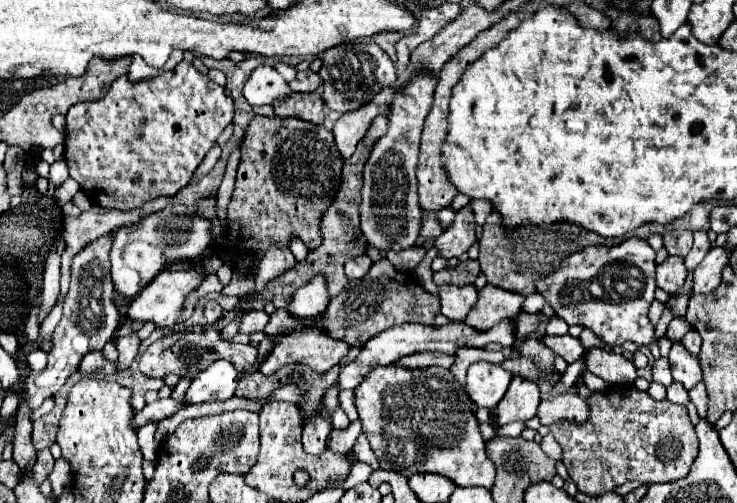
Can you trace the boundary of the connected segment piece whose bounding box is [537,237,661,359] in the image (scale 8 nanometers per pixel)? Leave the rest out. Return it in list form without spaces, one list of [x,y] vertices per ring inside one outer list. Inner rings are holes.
[[[631,237],[615,247],[599,245],[573,253],[555,273],[539,281],[537,291],[553,305],[555,315],[569,325],[585,325],[607,345],[633,341],[637,345],[651,345],[655,359],[661,356],[655,345],[655,329],[647,317],[649,305],[655,299],[655,251],[647,241]],[[593,279],[599,279],[603,285],[603,297],[591,295],[589,285]]]

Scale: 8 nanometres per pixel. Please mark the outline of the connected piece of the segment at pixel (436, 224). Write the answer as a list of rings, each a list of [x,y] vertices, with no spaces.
[[[427,213],[427,215],[423,217],[423,233],[419,235],[419,241],[417,241],[415,245],[423,245],[423,241],[429,239],[429,237],[437,239],[441,233],[443,233],[441,221],[439,221],[437,217],[433,217],[433,213]]]

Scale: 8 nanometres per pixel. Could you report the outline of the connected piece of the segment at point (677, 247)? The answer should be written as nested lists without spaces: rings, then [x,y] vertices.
[[[675,229],[675,231],[663,235],[663,243],[665,243],[665,249],[669,251],[669,255],[685,257],[693,245],[693,231]]]

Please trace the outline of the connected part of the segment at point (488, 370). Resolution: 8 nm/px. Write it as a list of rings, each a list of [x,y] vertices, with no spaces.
[[[479,361],[467,369],[467,393],[477,407],[493,409],[503,399],[513,375],[499,365]]]

